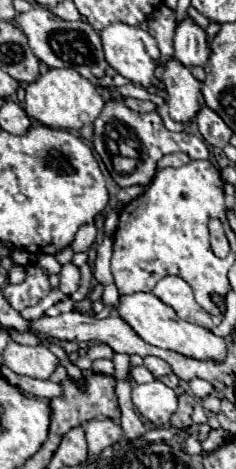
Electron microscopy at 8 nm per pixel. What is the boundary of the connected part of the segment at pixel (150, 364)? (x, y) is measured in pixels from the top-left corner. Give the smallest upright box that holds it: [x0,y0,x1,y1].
[144,357,172,377]

